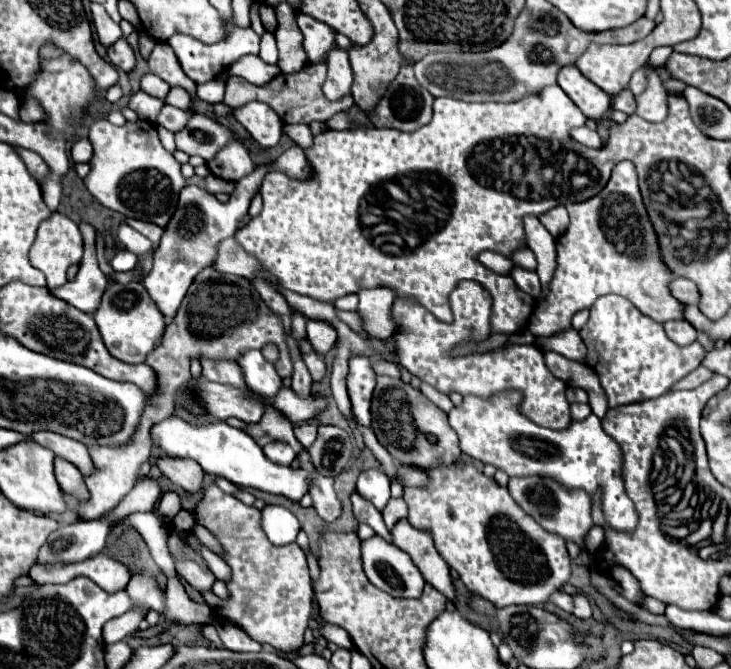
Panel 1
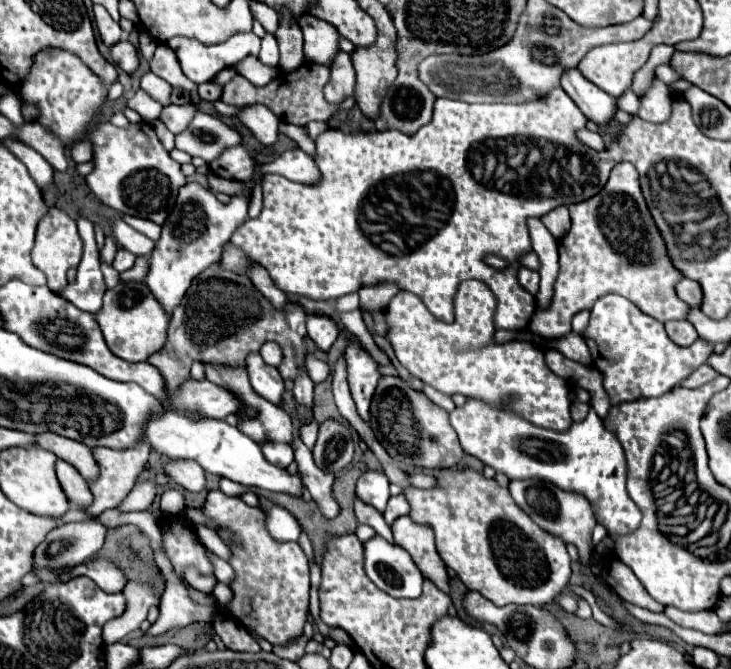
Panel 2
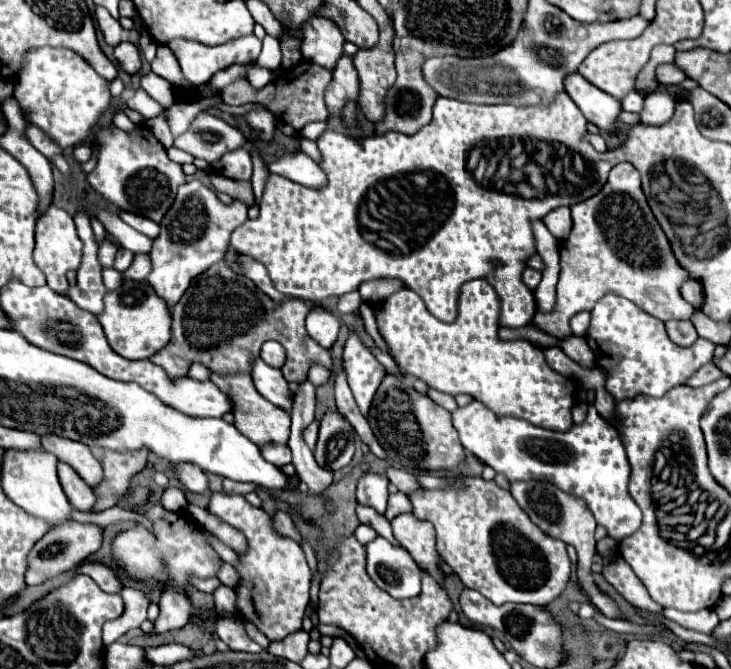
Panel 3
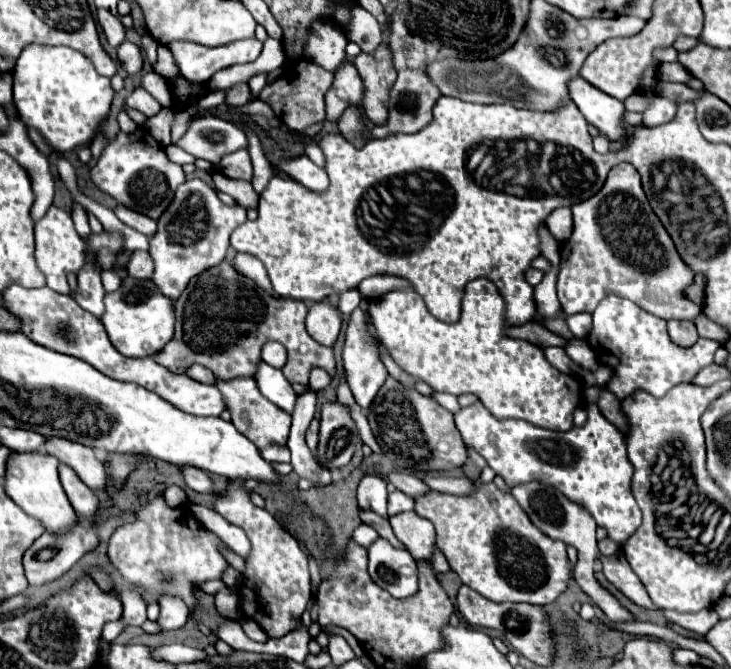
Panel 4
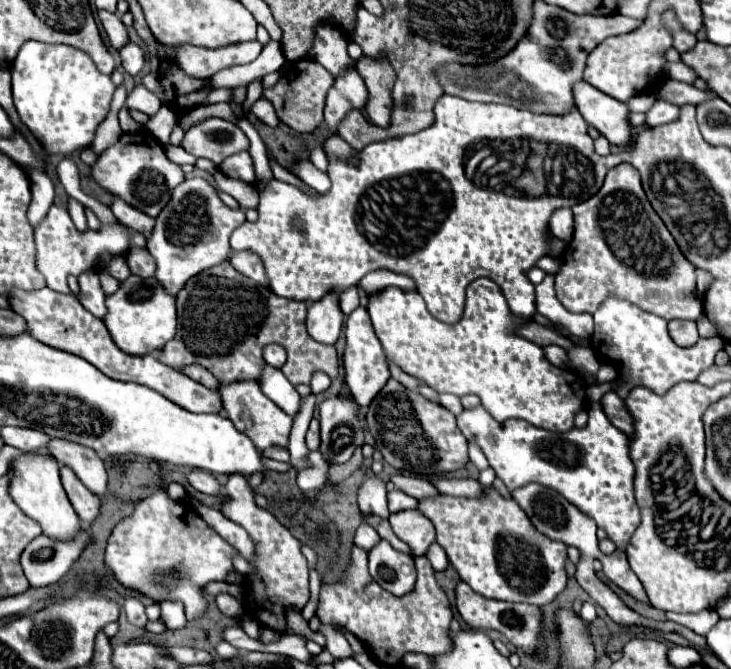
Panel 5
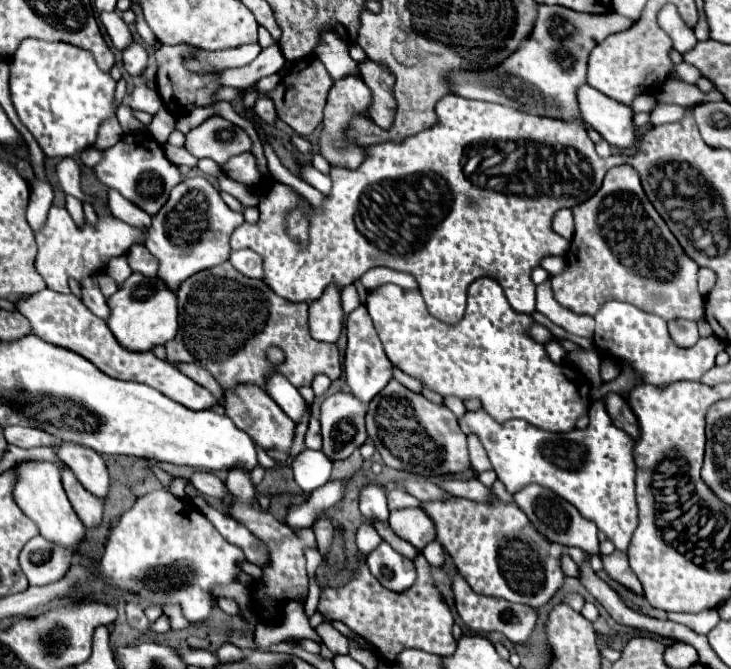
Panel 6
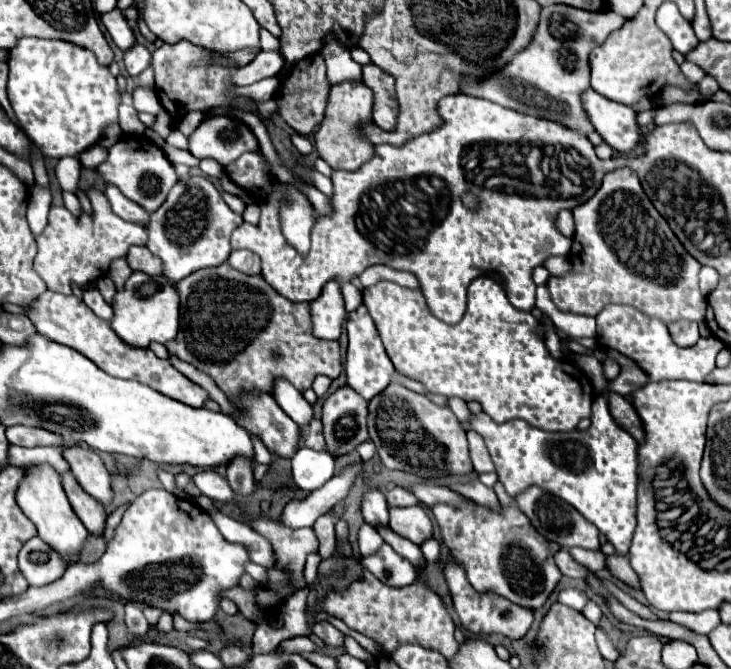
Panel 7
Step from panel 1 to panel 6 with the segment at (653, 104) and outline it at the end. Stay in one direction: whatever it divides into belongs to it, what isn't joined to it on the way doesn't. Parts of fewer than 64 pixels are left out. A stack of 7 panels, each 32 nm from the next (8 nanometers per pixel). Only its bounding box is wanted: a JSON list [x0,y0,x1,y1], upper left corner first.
[650,102,685,126]

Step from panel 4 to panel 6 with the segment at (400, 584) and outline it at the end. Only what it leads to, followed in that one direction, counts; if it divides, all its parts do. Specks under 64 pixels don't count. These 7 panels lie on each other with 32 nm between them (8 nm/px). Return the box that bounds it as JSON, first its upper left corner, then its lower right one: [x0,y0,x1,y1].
[366,542,416,592]

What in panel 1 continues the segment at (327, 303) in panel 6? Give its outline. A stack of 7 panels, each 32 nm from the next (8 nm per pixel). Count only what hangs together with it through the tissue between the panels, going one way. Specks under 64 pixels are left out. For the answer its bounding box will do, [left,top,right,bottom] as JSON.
[306,320,336,354]

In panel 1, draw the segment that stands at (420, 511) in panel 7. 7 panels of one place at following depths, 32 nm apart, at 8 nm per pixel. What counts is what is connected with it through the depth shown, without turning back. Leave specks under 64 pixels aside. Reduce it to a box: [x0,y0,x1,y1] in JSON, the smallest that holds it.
[392,518,454,600]

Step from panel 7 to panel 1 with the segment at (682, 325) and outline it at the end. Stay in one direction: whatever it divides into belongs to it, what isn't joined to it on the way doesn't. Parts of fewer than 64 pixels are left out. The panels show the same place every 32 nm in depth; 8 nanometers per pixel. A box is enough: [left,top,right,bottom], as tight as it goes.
[664,320,696,346]

